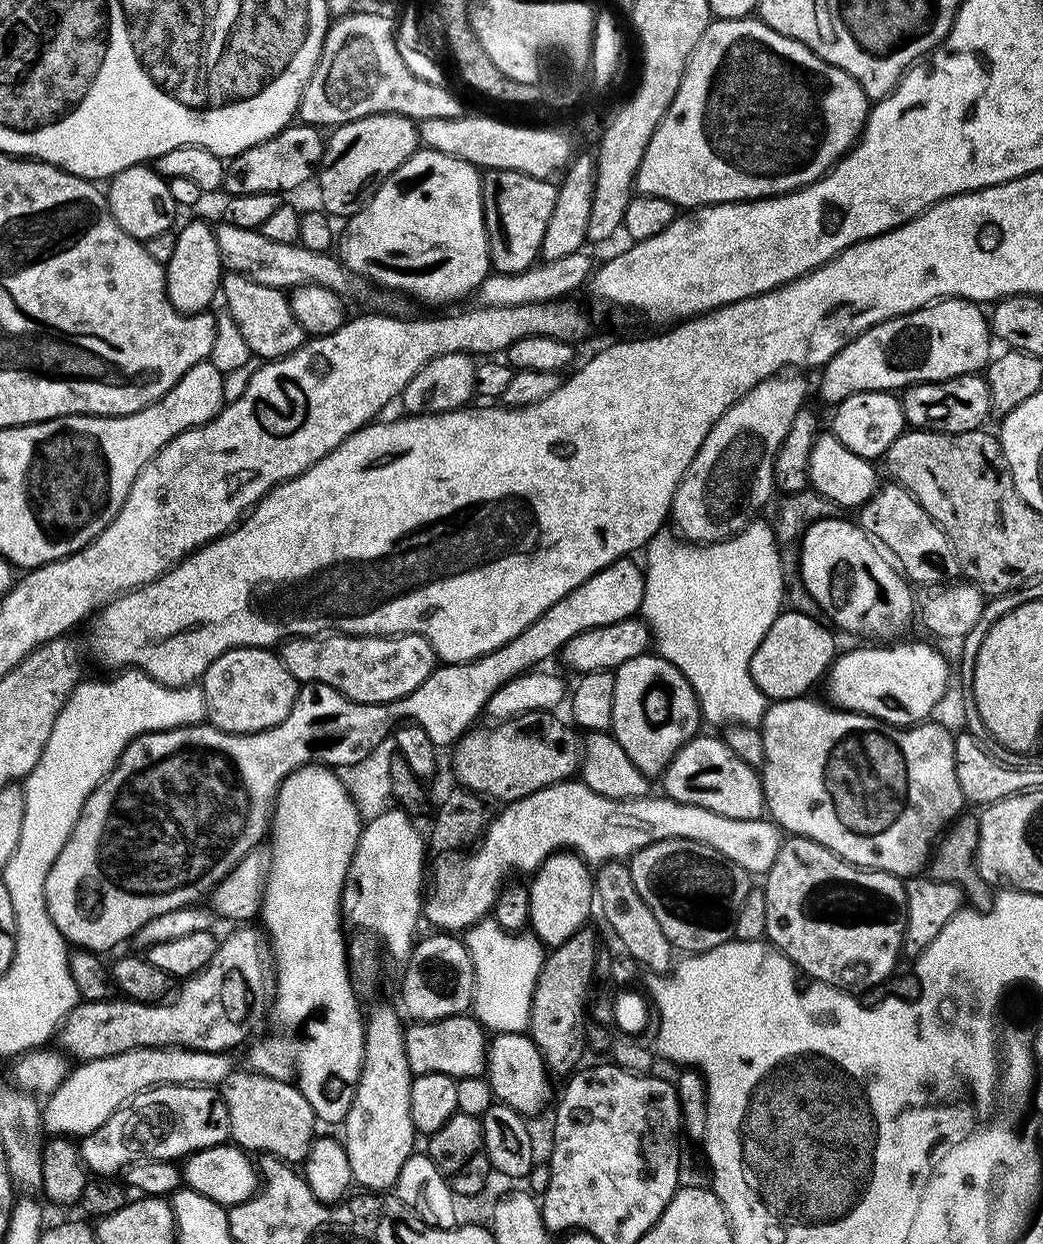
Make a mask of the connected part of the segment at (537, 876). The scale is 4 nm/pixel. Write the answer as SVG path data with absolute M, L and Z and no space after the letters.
M571 850L554 852L541 868L536 869L531 877L532 884L527 885L529 896L529 918L528 923L537 940L549 949L558 947L566 942L574 933L589 923L588 915L594 912L594 872L591 867Z

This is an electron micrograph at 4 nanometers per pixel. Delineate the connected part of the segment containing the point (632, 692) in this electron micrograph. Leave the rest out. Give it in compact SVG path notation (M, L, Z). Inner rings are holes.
M645 654L638 658L630 658L630 662L622 662L622 666L614 672L614 718L610 734L630 754L630 762L642 770L649 778L659 777L667 768L674 754L687 740L692 739L701 731L702 717L700 703L694 690L682 673L669 660L664 660L658 654Z

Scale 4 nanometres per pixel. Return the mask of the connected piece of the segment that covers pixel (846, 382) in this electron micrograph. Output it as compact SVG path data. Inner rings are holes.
M938 300L927 308L883 320L838 350L819 373L820 396L835 406L850 394L892 392L927 380L971 376L989 363L992 344L990 320L981 305L970 300Z

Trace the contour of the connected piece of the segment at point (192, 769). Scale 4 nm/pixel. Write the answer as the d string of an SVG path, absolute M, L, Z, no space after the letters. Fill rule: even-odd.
M632 558L616 560L610 566L598 570L593 576L586 578L586 582L582 582L577 588L570 590L570 594L566 594L566 598L554 602L554 606L550 606L550 610L542 613L522 634L518 634L510 642L503 644L496 652L488 652L485 656L479 656L476 660L469 660L466 664L441 663L432 671L430 678L426 678L426 682L422 682L422 686L418 686L418 690L414 690L414 694L410 694L401 700L395 700L389 704L363 704L346 698L338 690L334 690L334 686L300 684L296 693L294 710L290 710L287 718L270 730L251 732L250 734L234 734L233 732L218 730L207 722L201 722L189 724L187 728L168 728L165 732L147 732L138 738L134 738L126 746L126 750L120 755L118 762L110 770L110 774L90 794L90 798L80 811L80 817L76 819L76 825L66 842L66 846L62 846L62 854L58 854L58 858L54 858L54 866L50 866L50 874L46 874L46 886L44 887L46 890L46 906L50 910L50 918L54 918L54 926L58 926L58 930L64 935L64 939L69 945L75 946L77 949L88 949L89 952L95 954L105 954L104 952L110 951L111 948L118 947L123 940L131 941L136 932L142 929L142 926L146 922L150 922L152 918L157 918L160 914L167 914L172 910L178 910L188 905L199 905L205 897L211 894L222 882L222 878L226 878L230 874L230 870L234 870L234 866L238 866L238 862L242 862L242 858L246 858L248 853L259 845L256 843L263 836L265 839L265 836L269 833L272 809L276 803L276 791L280 788L280 783L294 769L303 768L305 764L311 764L313 761L331 766L336 770L346 768L352 763L361 762L362 758L366 758L375 747L389 739L397 725L404 721L414 722L418 727L424 728L430 741L436 745L437 749L444 750L444 747L447 749L449 746L455 745L456 741L479 721L476 719L479 718L480 712L482 716L482 713L487 709L488 699L492 697L494 690L498 690L515 676L521 676L523 672L543 665L540 663L543 660L550 659L555 652L557 655L568 645L570 638L574 638L591 628L610 626L610 622L631 620L640 612L640 607L644 601L644 568L641 565L636 565L634 561L635 559Z

